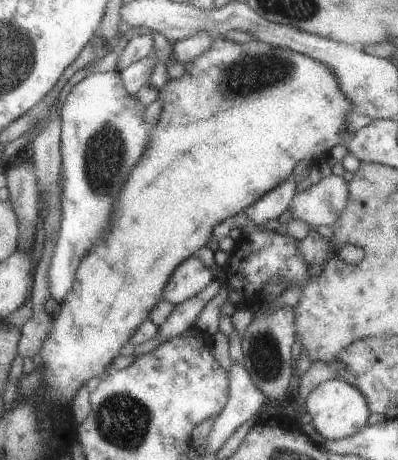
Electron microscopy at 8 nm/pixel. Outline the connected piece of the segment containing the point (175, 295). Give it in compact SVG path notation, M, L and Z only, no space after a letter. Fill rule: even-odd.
M188 256L169 275L166 285L163 287L161 299L167 300L173 305L179 304L186 298L197 294L213 279L223 280L220 268L218 268L217 274L213 276L210 270L205 268L196 256Z

